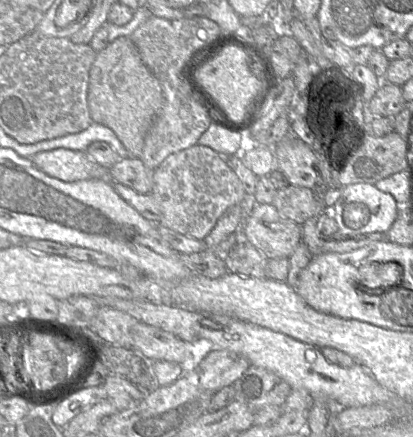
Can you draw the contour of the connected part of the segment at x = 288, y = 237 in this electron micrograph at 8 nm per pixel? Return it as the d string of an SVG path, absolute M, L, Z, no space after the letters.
M256 204L241 226L241 237L267 259L289 258L302 241L301 226L283 217L272 204Z

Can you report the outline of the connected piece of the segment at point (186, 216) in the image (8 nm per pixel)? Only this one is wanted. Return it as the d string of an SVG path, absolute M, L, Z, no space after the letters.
M196 144L169 155L154 170L151 195L162 212L161 222L156 225L203 241L223 213L244 199L244 193L240 180L226 159L213 149Z

